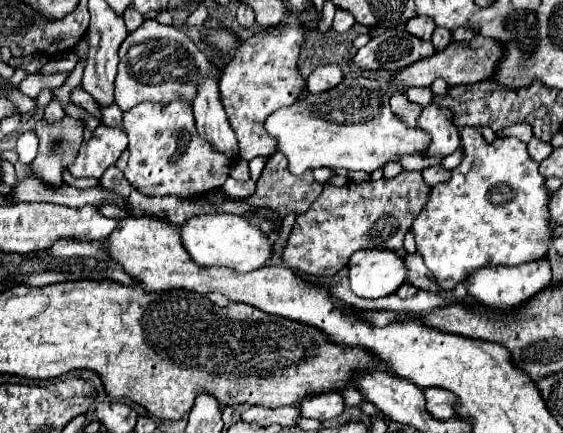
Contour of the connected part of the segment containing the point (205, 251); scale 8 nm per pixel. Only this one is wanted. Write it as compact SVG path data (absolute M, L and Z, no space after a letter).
M233 213L195 215L187 219L181 229L181 243L189 251L191 259L201 267L229 267L237 273L249 273L265 265L271 255L275 235L263 235L259 227L249 225L245 219Z

